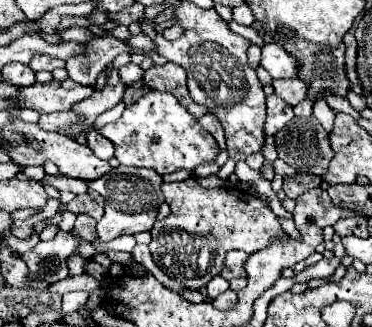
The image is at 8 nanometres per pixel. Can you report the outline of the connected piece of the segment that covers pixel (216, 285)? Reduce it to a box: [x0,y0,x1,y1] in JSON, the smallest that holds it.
[205,276,229,298]

